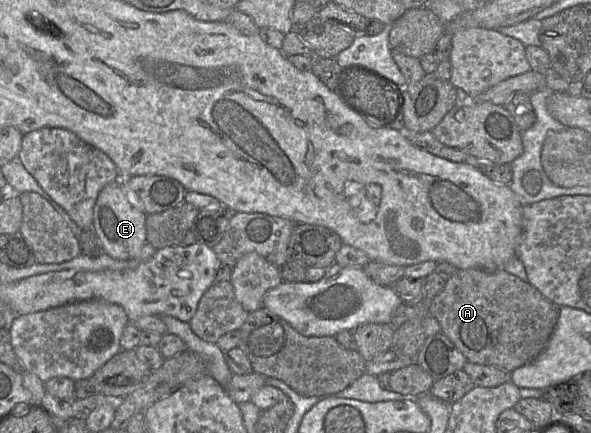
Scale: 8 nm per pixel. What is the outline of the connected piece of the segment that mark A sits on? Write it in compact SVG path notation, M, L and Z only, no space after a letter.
M457 269L447 278L443 290L429 301L429 314L440 324L448 337L468 362L494 366L511 372L534 361L548 346L554 332L560 307L545 298L527 280L500 269Z

